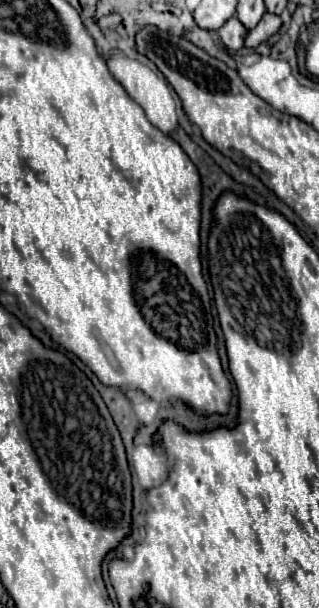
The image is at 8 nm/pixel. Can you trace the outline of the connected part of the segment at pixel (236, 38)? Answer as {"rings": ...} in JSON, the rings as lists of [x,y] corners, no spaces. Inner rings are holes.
{"rings":[[[234,16],[234,18],[230,18],[230,20],[218,30],[218,34],[222,36],[226,48],[236,52],[236,50],[240,50],[240,48],[244,46],[244,38],[246,38],[248,30],[246,30],[244,24]]]}

